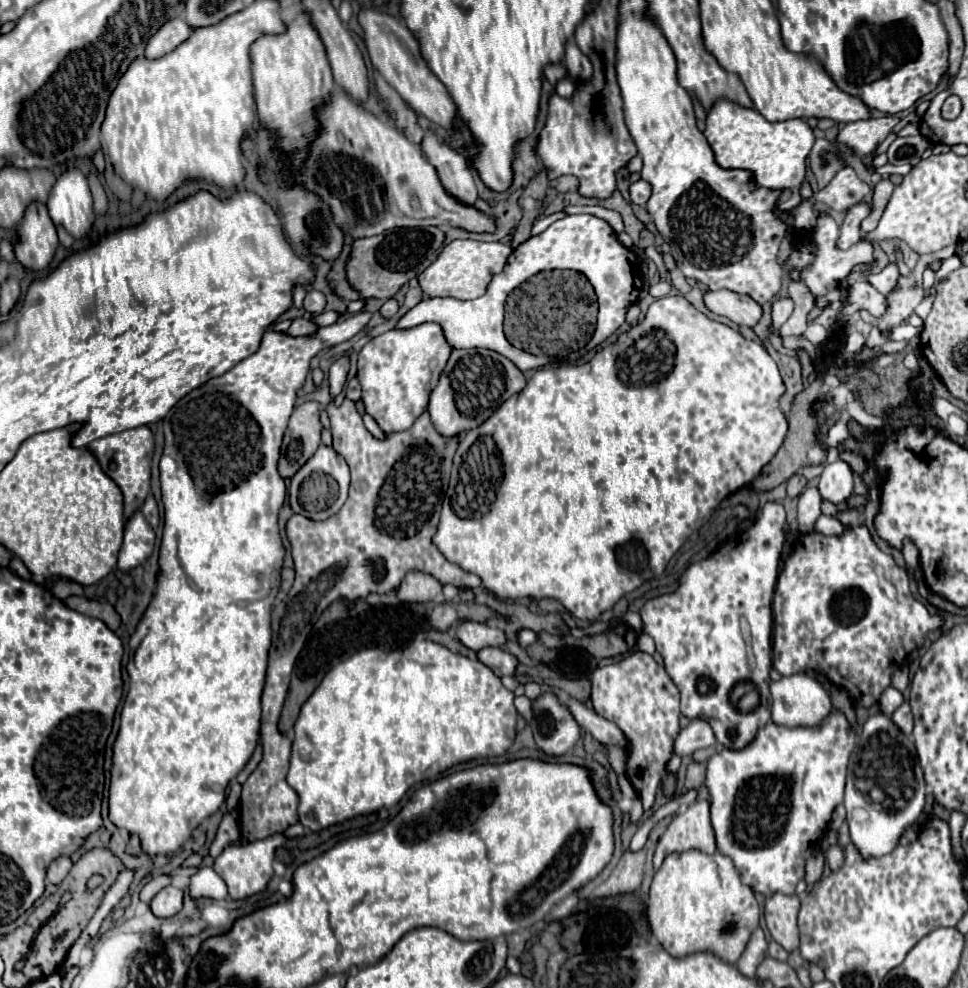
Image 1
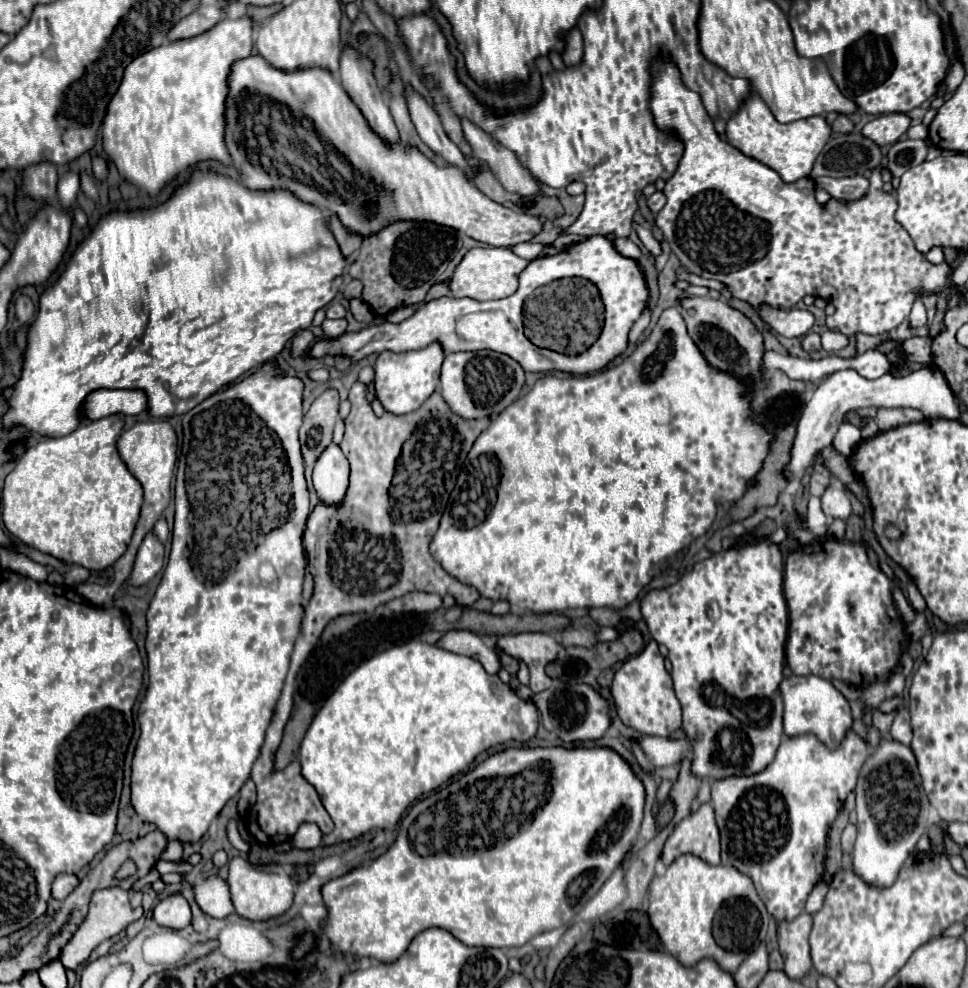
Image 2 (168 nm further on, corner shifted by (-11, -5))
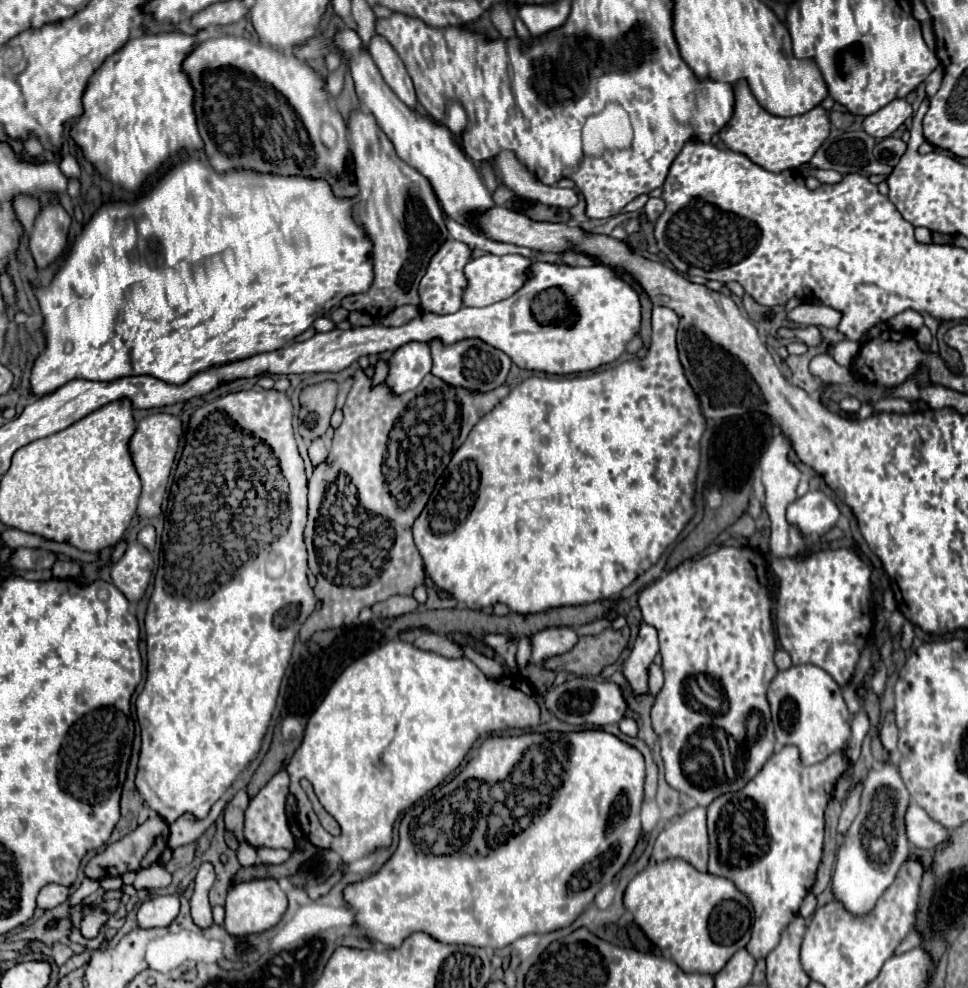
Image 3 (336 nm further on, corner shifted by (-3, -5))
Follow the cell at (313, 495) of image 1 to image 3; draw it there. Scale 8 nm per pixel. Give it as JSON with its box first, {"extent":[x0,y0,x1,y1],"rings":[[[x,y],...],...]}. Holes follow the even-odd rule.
{"extent":[308,438,326,466],"rings":[[[316,438],[316,440],[312,440],[310,444],[308,444],[308,454],[310,454],[310,460],[312,460],[312,464],[314,466],[318,466],[320,462],[324,462],[326,460],[326,446],[324,446],[324,440],[322,438]]]}

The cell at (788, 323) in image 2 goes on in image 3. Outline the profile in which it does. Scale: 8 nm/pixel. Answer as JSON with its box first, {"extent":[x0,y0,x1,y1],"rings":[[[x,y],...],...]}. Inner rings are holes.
{"extent":[788,302,842,328],"rings":[[[804,302],[794,310],[790,310],[788,318],[794,324],[802,324],[802,326],[812,324],[812,326],[826,326],[826,328],[836,328],[842,320],[836,308],[828,308],[824,304],[810,304],[810,302]]]}

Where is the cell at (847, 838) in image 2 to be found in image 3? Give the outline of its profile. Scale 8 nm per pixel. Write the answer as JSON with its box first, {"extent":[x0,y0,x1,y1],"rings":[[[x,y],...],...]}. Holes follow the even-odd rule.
{"extent":[838,782,864,832],"rings":[[[858,782],[856,786],[852,786],[852,790],[848,792],[846,800],[844,800],[844,810],[840,814],[840,824],[838,824],[838,832],[846,832],[852,824],[852,820],[856,818],[858,810],[860,810],[860,792],[864,788],[864,782]]]}

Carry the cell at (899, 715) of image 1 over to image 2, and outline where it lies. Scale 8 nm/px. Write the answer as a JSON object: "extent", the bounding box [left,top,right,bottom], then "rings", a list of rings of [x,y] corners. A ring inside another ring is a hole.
{"extent":[892,708,912,744],"rings":[[[908,708],[898,710],[894,724],[892,724],[892,738],[902,742],[902,744],[910,744],[912,742],[912,726],[910,726],[910,712]]]}

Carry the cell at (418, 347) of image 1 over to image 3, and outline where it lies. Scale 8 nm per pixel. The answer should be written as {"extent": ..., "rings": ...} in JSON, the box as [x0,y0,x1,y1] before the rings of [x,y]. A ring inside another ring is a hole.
{"extent":[386,342,432,394],"rings":[[[412,342],[400,346],[390,356],[390,372],[386,384],[392,388],[394,394],[404,394],[420,384],[420,380],[430,372],[432,358],[428,344]]]}

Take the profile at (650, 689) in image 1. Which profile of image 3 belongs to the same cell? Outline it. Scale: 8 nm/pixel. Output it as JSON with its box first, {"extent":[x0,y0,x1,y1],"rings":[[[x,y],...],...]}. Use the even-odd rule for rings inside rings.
{"extent":[624,622,658,694],"rings":[[[642,622],[638,638],[634,642],[634,648],[632,648],[632,654],[624,666],[624,674],[626,674],[634,692],[644,694],[648,690],[648,666],[652,664],[656,654],[658,654],[656,628]]]}

